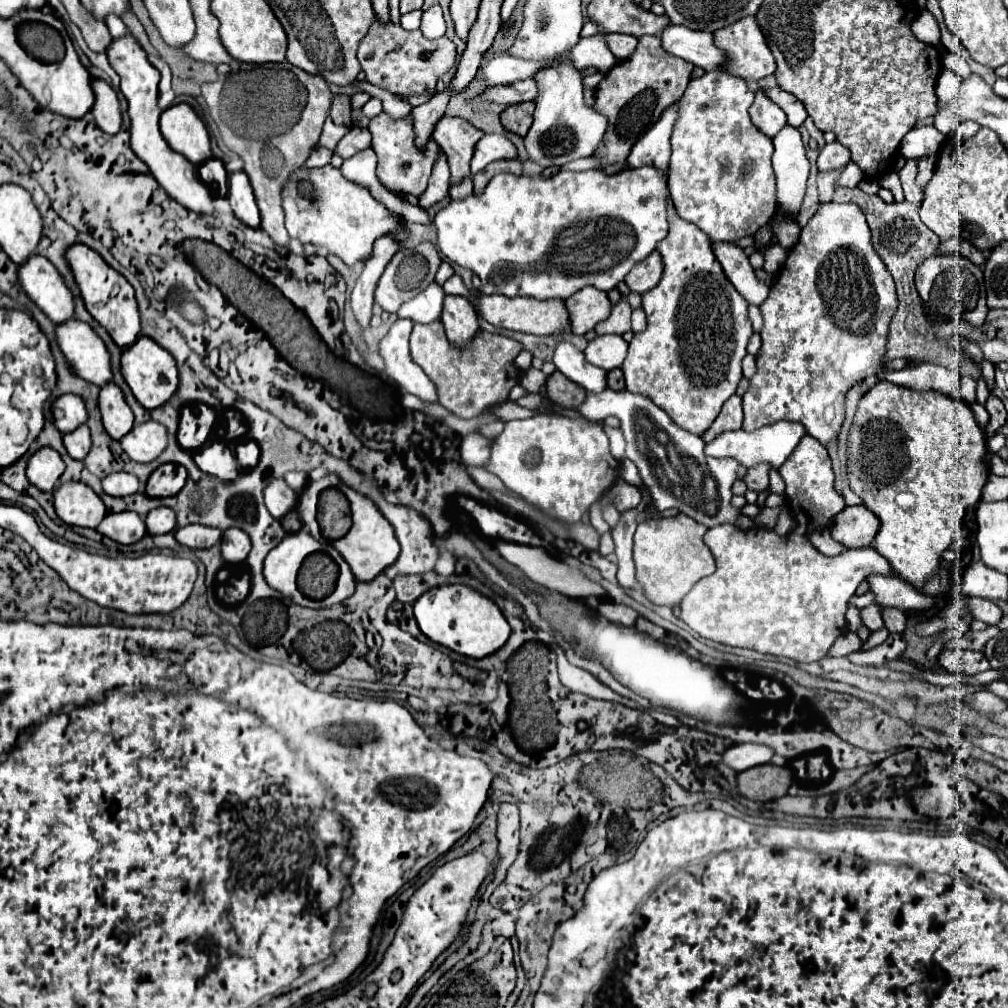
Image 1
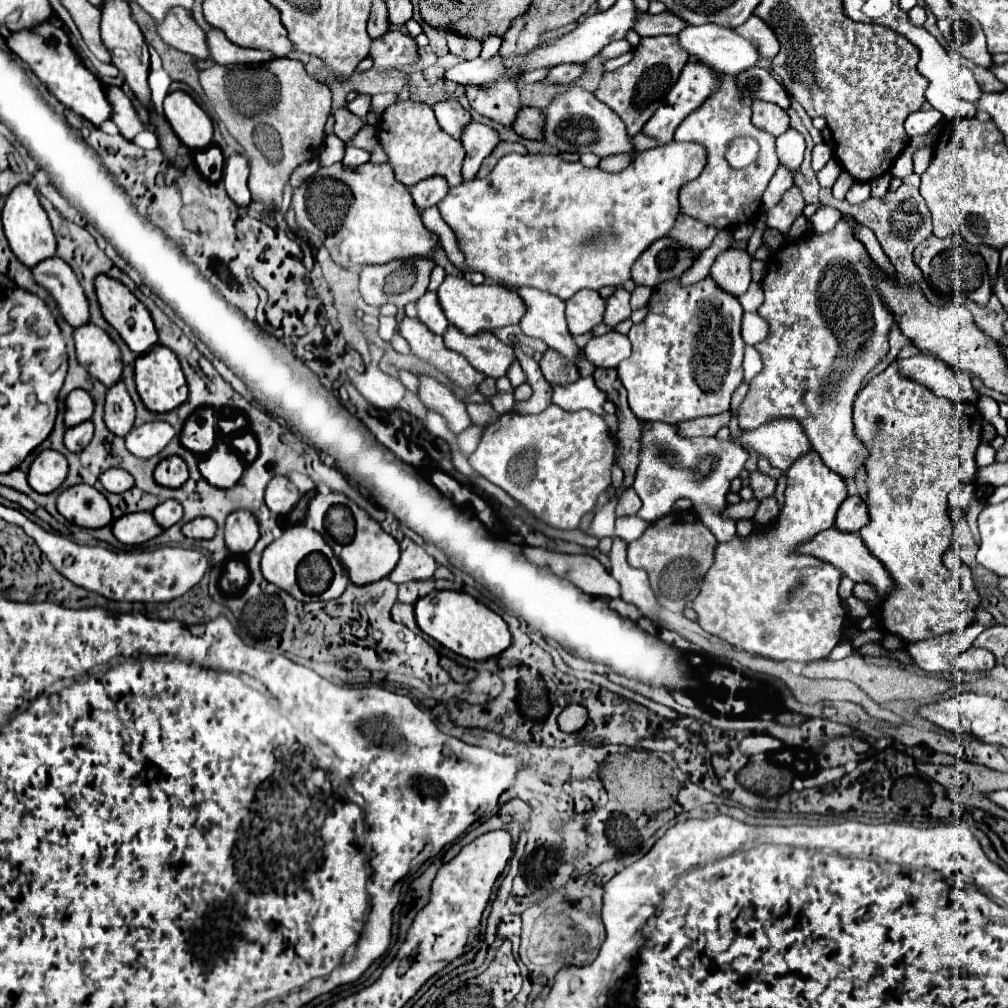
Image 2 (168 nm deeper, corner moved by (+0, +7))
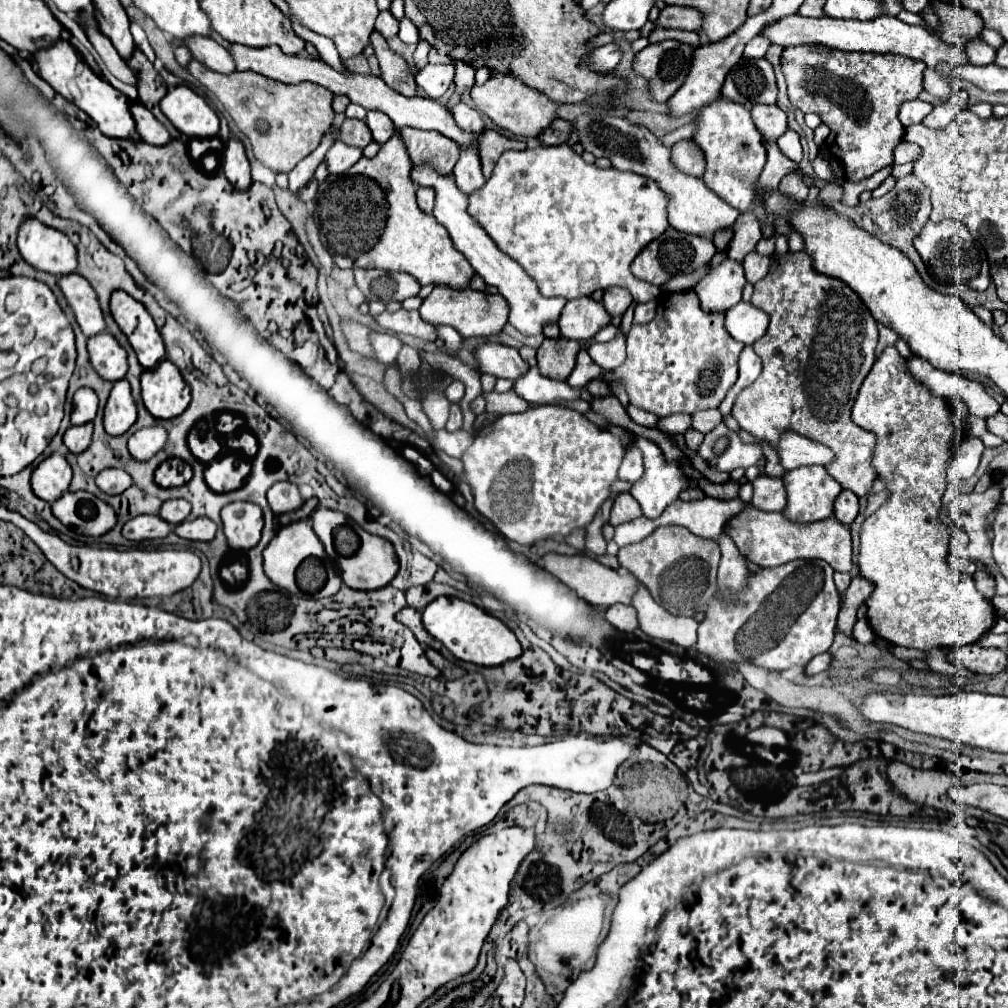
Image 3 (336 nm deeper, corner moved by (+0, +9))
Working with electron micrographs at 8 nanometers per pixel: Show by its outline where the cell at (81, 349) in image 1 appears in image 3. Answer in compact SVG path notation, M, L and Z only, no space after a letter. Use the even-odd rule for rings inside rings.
M99 333L99 335L89 337L87 351L89 351L89 361L91 361L93 369L105 381L115 383L125 377L127 353L109 333Z

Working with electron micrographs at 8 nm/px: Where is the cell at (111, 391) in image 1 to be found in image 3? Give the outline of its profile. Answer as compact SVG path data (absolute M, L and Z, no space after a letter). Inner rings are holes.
M121 379L113 385L105 405L105 431L109 435L123 435L137 419L135 401L131 397L129 381Z

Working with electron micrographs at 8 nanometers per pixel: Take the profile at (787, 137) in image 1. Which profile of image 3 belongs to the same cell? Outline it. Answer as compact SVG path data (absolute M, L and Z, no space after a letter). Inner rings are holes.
M787 129L779 139L777 139L777 145L779 145L779 149L781 149L781 153L785 155L785 157L789 157L791 161L795 161L795 163L799 163L801 161L801 143L799 143L799 135L795 133L795 131L791 131L791 129Z

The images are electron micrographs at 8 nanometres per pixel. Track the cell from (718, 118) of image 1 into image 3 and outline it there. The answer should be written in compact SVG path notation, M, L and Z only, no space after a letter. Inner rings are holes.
M721 97L719 101L705 105L699 111L699 115L695 115L693 121L697 125L693 133L693 141L701 145L705 153L705 161L707 161L707 169L703 175L705 185L711 191L715 191L723 201L733 205L739 213L747 213L755 199L757 179L767 163L763 135L753 125L749 109Z

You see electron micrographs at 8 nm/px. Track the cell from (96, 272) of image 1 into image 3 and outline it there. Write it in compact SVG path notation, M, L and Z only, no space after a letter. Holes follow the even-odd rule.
M113 291L109 307L113 319L135 349L139 363L145 369L153 369L159 361L163 361L165 345L149 311L125 291Z

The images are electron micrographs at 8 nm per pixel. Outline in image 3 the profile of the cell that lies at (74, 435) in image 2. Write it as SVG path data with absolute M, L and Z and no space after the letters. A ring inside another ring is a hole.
M85 423L85 425L79 425L79 427L69 427L63 435L63 443L67 445L67 449L71 453L81 453L89 447L91 443L91 435L93 435L93 425L91 423Z

